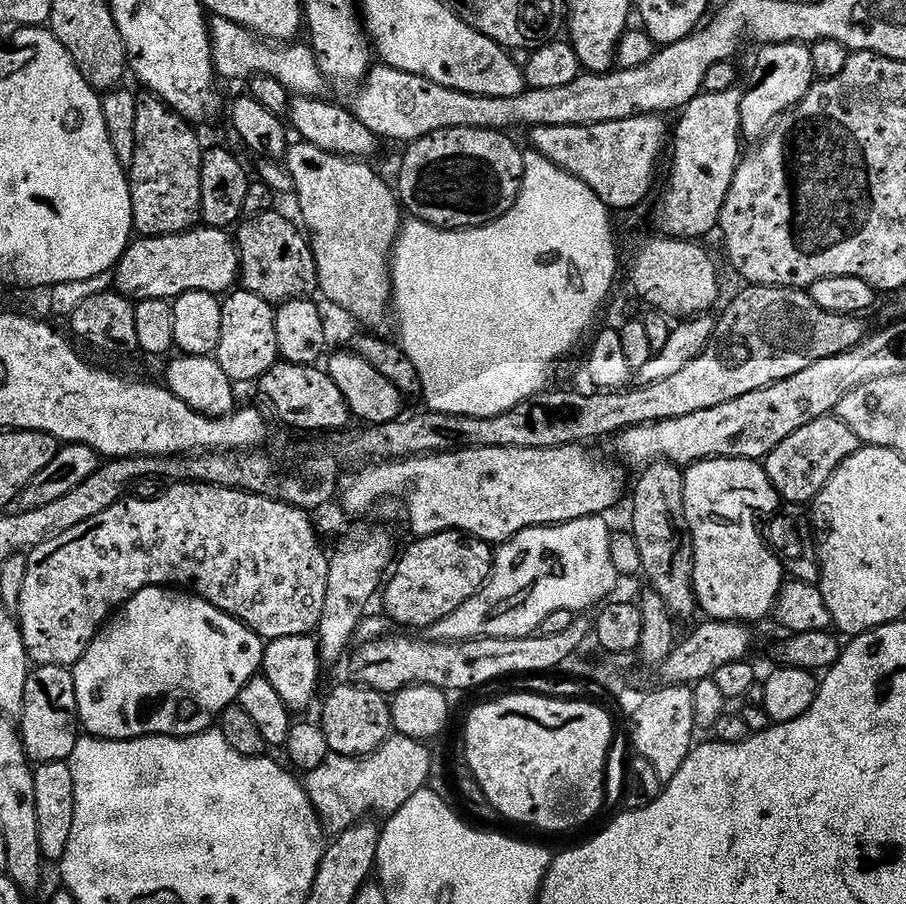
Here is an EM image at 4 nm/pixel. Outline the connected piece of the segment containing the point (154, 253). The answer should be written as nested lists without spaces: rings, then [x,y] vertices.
[[[197,226],[191,232],[181,232],[178,236],[146,236],[133,239],[111,273],[110,279],[116,283],[113,284],[115,291],[129,298],[158,298],[169,302],[187,292],[231,293],[240,280],[240,250],[237,241],[233,237],[231,240],[228,235],[222,228]]]

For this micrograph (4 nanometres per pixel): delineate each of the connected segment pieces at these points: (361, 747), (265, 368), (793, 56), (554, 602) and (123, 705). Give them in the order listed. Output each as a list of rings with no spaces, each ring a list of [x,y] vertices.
[[[359,682],[340,684],[328,692],[324,700],[322,727],[329,749],[337,756],[363,758],[377,752],[393,735],[392,705],[389,697],[375,688],[366,688]]]
[[[236,290],[221,303],[220,309],[222,334],[218,338],[214,359],[237,385],[248,384],[251,380],[263,381],[269,370],[278,363],[280,356],[276,333],[276,308],[258,294]]]
[[[807,43],[765,44],[759,50],[752,70],[752,76],[757,82],[743,91],[740,102],[740,127],[745,137],[752,134],[756,135],[756,138],[763,137],[769,127],[768,120],[775,121],[791,111],[814,83],[812,49]]]
[[[593,514],[567,522],[548,522],[543,526],[522,530],[511,540],[499,545],[494,552],[492,575],[488,577],[482,594],[470,597],[450,616],[431,624],[426,629],[427,639],[441,642],[467,642],[477,637],[521,639],[539,633],[545,618],[558,610],[584,614],[590,610],[587,608],[595,609],[601,602],[607,601],[607,596],[617,591],[618,573],[610,558],[613,533],[608,532],[608,524],[604,520],[607,519]]]
[[[168,586],[147,588],[138,594],[134,594],[105,623],[104,627],[97,632],[96,637],[88,643],[84,649],[82,658],[72,668],[74,678],[74,690],[78,698],[78,720],[89,737],[103,738],[105,740],[138,740],[141,736],[197,736],[200,732],[207,732],[213,727],[216,715],[220,711],[231,709],[240,699],[245,684],[253,679],[261,671],[264,663],[264,650],[266,644],[245,626],[241,620],[226,615],[222,610],[215,608],[210,602],[201,600],[195,594],[189,594],[184,590],[173,590]]]

